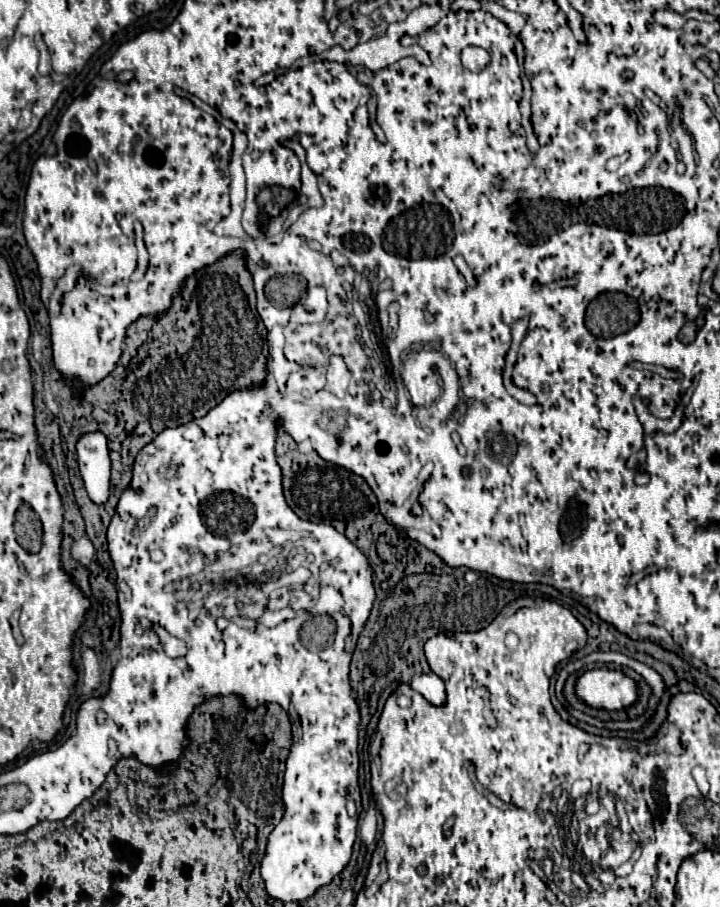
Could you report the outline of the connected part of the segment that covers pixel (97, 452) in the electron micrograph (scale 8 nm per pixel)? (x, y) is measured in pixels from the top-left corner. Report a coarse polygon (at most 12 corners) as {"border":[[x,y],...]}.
{"border":[[102,432],[78,441],[78,466],[92,502],[104,504],[110,456]]}

